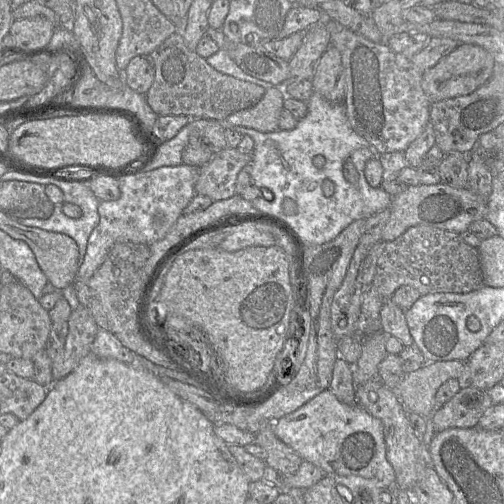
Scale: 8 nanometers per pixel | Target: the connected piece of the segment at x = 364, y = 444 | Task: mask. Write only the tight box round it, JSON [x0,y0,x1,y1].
[273,389,395,485]

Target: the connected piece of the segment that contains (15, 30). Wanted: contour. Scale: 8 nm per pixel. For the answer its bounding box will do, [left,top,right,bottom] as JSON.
[9,17,55,52]

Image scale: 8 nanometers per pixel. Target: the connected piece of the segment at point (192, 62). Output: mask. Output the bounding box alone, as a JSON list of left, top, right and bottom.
[146,32,266,120]

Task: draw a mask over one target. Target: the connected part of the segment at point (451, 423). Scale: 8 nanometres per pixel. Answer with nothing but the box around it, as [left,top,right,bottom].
[432,385,494,432]

